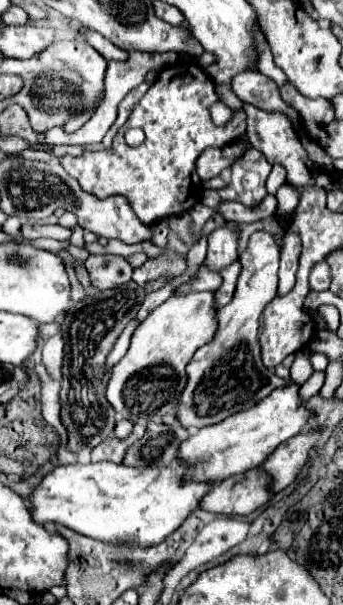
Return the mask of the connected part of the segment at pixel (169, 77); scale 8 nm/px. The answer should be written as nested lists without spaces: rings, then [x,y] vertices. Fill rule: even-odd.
[[[197,62],[169,66],[135,104],[129,120],[113,138],[111,148],[101,152],[85,152],[79,158],[65,154],[59,164],[67,170],[67,174],[77,178],[85,192],[91,192],[99,198],[107,198],[111,194],[127,196],[137,217],[147,224],[189,212],[197,202],[201,202],[203,194],[203,186],[195,172],[197,156],[205,148],[223,148],[245,134],[247,116],[243,110],[233,110],[233,116],[225,126],[213,124],[209,108],[215,102],[219,102],[215,84]],[[131,126],[141,126],[147,136],[139,148],[129,148],[123,140],[123,134]]]

